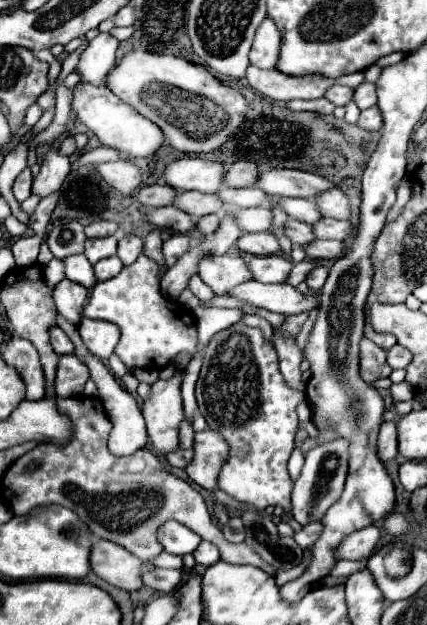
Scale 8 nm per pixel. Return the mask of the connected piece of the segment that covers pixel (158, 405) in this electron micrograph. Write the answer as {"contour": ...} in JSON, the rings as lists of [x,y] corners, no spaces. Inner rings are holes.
{"contour":[[[177,370],[169,380],[157,380],[143,404],[147,434],[159,456],[167,456],[179,444],[179,426],[183,422],[181,378],[183,370]]]}

